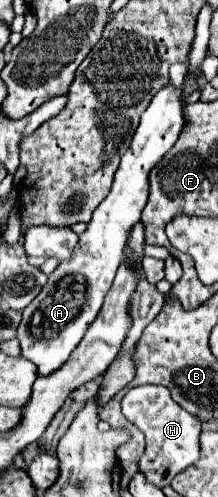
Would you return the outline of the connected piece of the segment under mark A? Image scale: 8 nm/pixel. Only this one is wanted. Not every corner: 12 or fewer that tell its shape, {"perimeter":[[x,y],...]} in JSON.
{"perimeter":[[182,92],[152,98],[72,258],[22,310],[16,338],[56,372],[100,312],[182,132]]}

